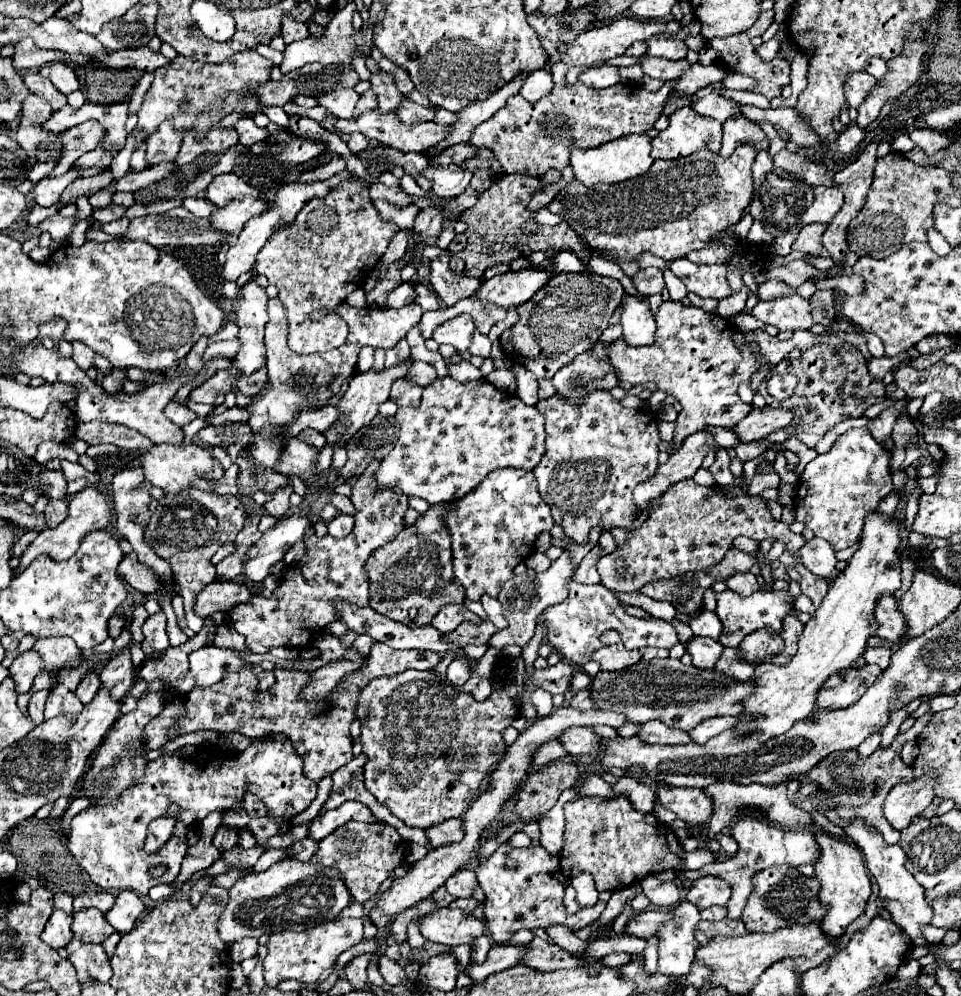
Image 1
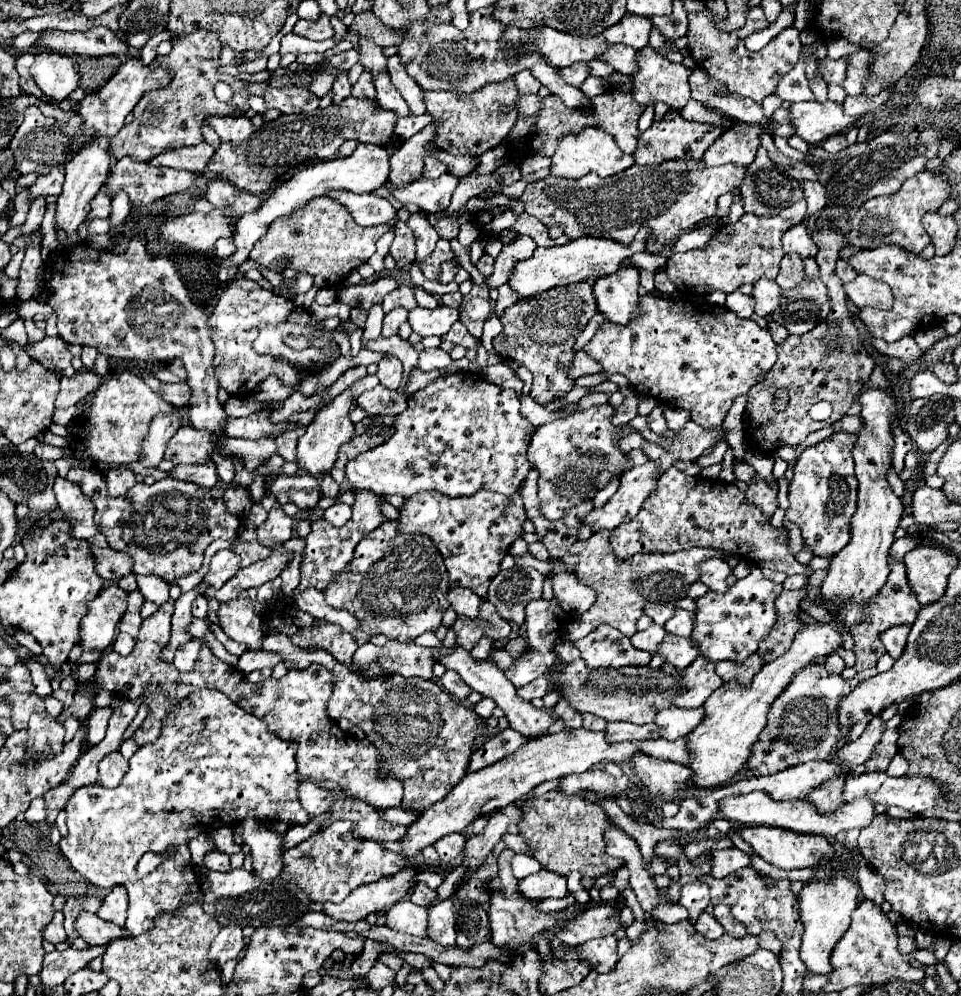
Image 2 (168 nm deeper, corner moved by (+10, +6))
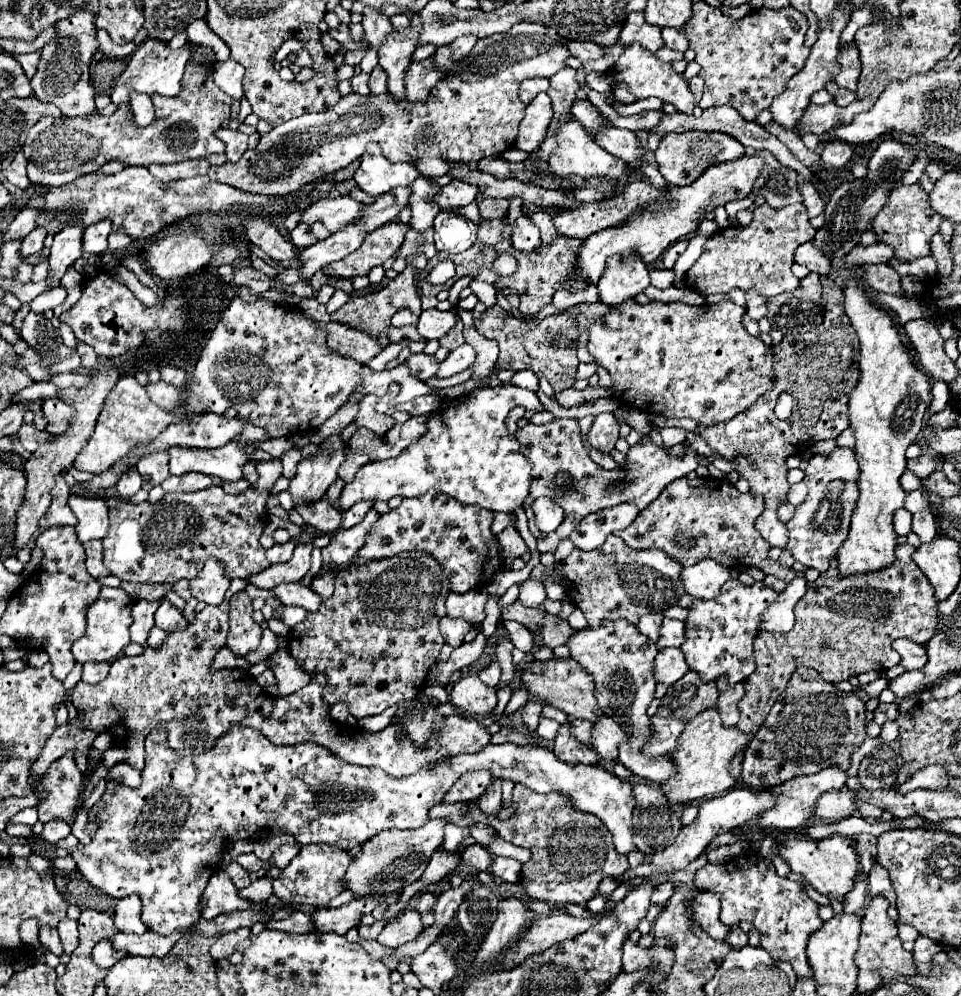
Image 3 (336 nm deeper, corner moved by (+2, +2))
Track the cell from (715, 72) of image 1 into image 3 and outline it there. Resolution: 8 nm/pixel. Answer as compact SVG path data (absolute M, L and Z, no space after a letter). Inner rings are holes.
M633 43L633 45L627 45L625 47L625 53L617 59L617 63L607 71L607 77L609 77L609 83L615 85L619 81L625 81L629 85L629 91L637 97L637 99L647 99L647 97L657 97L661 99L663 103L671 103L677 107L679 113L693 113L693 107L695 107L695 97L693 97L693 91L687 83L687 79L683 77L683 73L677 73L669 63L661 61L655 57L655 53L651 51L645 51L641 49L641 45Z

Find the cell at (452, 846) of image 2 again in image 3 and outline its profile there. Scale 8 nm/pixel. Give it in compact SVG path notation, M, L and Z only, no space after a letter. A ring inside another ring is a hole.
M469 845L463 853L461 853L461 863L471 867L471 869L477 869L477 871L485 871L489 865L491 865L491 857L489 857L489 851L481 845Z

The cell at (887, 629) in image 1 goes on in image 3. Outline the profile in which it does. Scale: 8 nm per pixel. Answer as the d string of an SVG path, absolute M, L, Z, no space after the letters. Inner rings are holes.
M895 639L893 649L901 655L901 665L911 671L911 669L921 669L925 665L925 647L911 641L911 639Z

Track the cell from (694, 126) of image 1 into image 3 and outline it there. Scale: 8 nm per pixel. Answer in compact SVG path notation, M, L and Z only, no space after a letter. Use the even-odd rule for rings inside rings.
M685 131L685 133L667 133L661 139L655 157L659 163L659 171L669 185L689 185L693 183L705 167L713 163L723 163L727 159L737 159L745 153L741 143L737 143L731 135L725 133L707 133L707 131Z

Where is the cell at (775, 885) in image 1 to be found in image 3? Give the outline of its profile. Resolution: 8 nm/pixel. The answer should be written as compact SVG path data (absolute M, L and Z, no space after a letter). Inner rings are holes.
M745 853L741 857L737 857L735 861L729 861L727 865L711 865L707 863L703 869L697 871L695 875L695 885L701 891L713 891L717 895L721 895L721 921L725 925L733 925L733 923L741 923L741 921L749 921L755 925L755 929L761 933L761 947L765 951L769 951L775 959L783 959L789 961L797 973L799 979L813 979L813 969L809 967L807 955L805 955L805 947L807 947L807 939L813 931L817 931L821 927L821 919L819 919L819 905L815 901L811 901L809 897L803 895L803 889L795 883L795 881L787 881L785 877L779 877L775 873L773 867L769 867L769 859L757 857L755 853Z

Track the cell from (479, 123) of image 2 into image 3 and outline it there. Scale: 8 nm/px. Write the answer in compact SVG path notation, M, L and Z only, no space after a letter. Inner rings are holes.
M517 23L507 33L479 39L473 51L465 55L461 61L465 63L465 71L461 71L461 75L449 75L449 79L443 77L441 83L437 83L433 91L433 99L429 99L429 103L417 103L417 107L413 107L413 103L405 101L397 105L393 103L393 99L389 99L389 93L383 93L377 97L375 95L361 97L351 93L347 97L341 97L341 101L329 111L307 113L273 127L269 133L261 135L261 141L253 151L251 149L245 151L239 163L225 163L221 167L211 167L209 177L247 193L283 197L291 191L299 191L303 185L319 183L327 175L335 173L337 169L347 167L351 161L363 155L367 143L379 143L383 155L389 161L417 161L417 171L421 175L433 175L433 177L445 175L447 173L445 159L475 167L481 157L501 155L503 151L513 147L517 137L517 127L525 117L526 110L526 105L519 99L519 83L527 77L555 75L565 67L567 57L571 57L569 49L551 27L545 27L539 23ZM425 127L433 129L433 137L429 137L429 141L425 143L417 143L417 135Z

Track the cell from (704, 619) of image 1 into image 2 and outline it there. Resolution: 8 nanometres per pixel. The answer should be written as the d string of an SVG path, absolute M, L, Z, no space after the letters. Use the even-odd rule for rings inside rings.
M677 609L673 619L665 623L665 631L679 635L679 637L689 637L693 631L693 613L685 609Z

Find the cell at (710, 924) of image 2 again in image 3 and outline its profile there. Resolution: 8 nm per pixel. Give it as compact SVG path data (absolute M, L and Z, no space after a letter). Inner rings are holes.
M733 927L729 933L727 933L727 937L725 937L725 941L731 945L731 947L743 947L743 945L747 945L747 935L739 929L739 927Z

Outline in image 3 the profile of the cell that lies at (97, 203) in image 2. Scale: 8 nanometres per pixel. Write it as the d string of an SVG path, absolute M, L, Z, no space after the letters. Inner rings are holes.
M101 219L97 225L89 225L83 235L83 247L87 253L105 253L107 251L107 235L111 233L111 223L109 219Z

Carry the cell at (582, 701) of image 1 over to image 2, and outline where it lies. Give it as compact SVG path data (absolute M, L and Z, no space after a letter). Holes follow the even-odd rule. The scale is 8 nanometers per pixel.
M561 699L557 705L555 705L555 709L553 709L553 713L565 723L563 727L569 731L569 729L579 729L581 727L581 723L583 723L583 719L581 719L581 713L579 711L575 711L565 699Z

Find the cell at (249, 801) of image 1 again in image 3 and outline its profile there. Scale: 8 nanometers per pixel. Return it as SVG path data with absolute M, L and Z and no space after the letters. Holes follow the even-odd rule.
M267 875L239 891L239 895L245 895L245 899L253 899L253 901L267 901L271 893L273 893L273 879Z

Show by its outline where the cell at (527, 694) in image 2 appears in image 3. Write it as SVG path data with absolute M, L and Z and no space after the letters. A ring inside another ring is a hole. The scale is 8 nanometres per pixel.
M529 701L529 703L521 709L521 715L523 715L523 721L525 721L525 725L527 725L529 733L533 733L533 731L537 729L541 709L543 709L543 705L541 705L541 703L537 703L537 701Z

